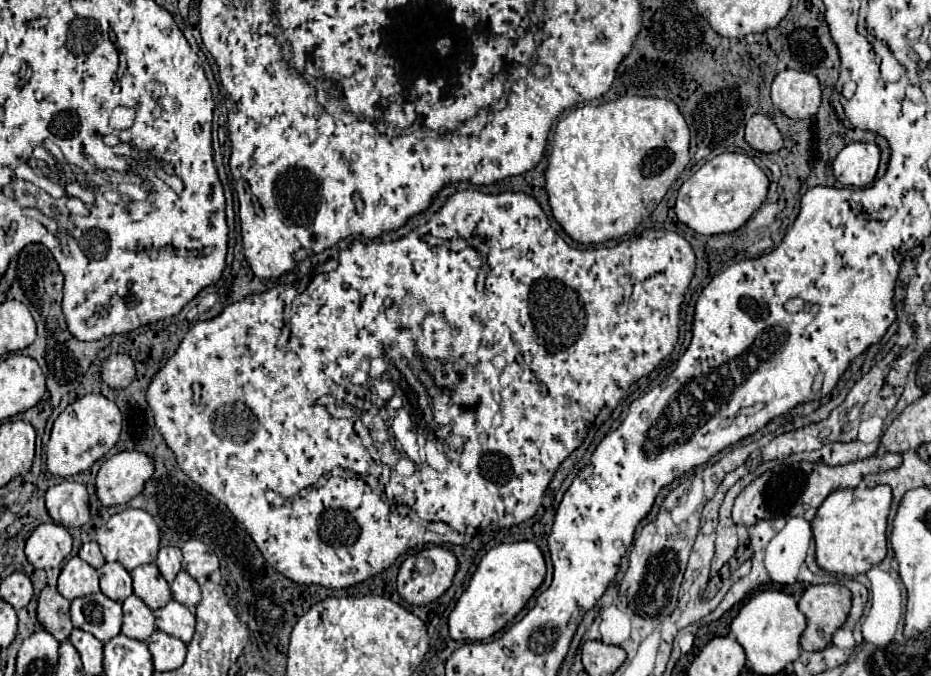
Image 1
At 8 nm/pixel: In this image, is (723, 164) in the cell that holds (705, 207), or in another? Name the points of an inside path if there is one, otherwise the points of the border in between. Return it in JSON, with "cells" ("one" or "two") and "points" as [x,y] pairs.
{"cells":"one","points":[[715,184]]}

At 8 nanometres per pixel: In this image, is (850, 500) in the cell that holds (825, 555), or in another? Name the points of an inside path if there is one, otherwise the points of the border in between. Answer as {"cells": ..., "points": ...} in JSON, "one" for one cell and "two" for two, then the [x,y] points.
{"cells":"one","points":[[845,528]]}

